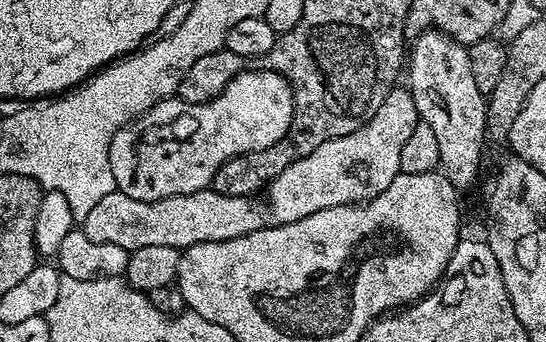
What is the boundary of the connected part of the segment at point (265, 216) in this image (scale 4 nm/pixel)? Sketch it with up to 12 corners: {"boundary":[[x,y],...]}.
{"boundary":[[397,85],[346,137],[286,165],[260,197],[158,201],[115,190],[90,241],[183,249],[378,197],[420,114]]}

